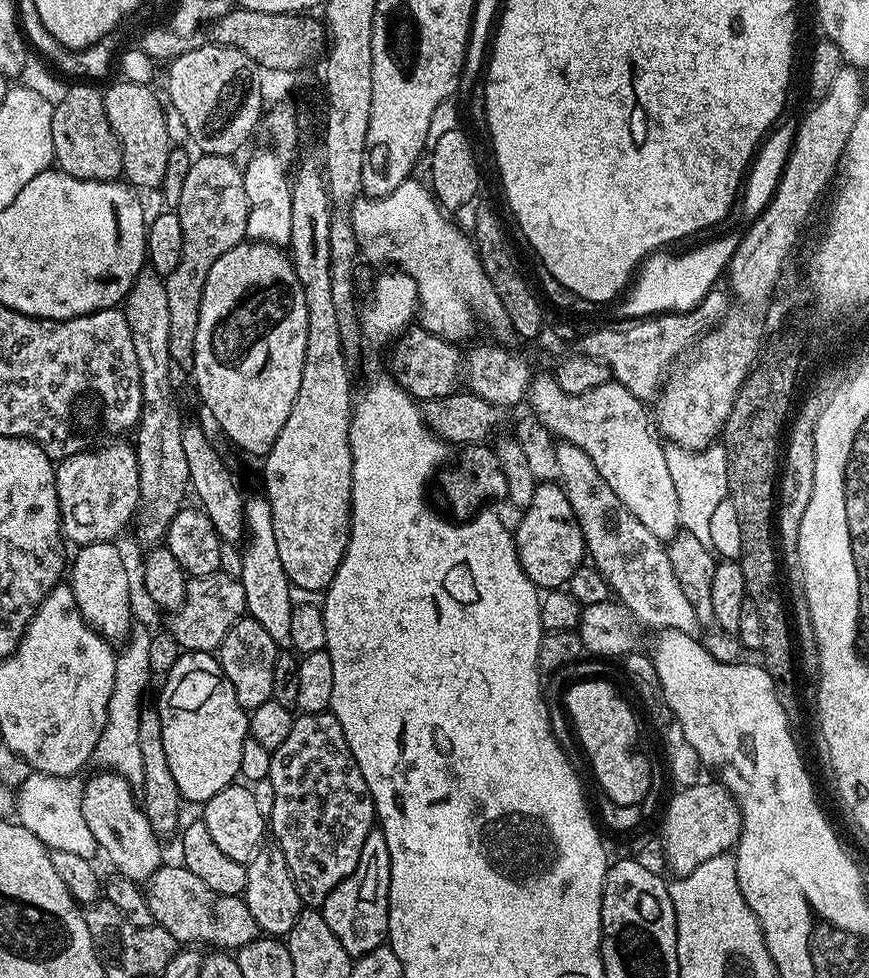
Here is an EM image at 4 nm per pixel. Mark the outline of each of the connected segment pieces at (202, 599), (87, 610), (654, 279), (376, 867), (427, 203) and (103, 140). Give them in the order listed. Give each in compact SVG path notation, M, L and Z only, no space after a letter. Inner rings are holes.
M215 572L189 579L184 604L178 611L171 613L170 631L181 649L190 652L215 653L226 634L238 623L246 612L244 587L235 576Z
M113 541L90 543L77 549L74 564L70 566L68 584L78 604L79 612L100 636L109 642L123 641L131 628L133 618L130 606L130 576L124 558Z
M739 233L726 234L682 254L670 254L671 251L668 250L652 253L641 264L633 284L619 301L621 304L618 316L626 320L641 319L662 313L688 312L694 309L717 285L716 280L719 277L721 279L727 271L734 251L740 245L740 237Z
M373 830L362 846L362 858L354 874L350 874L326 898L322 906L326 926L334 930L334 938L342 942L342 950L355 958L381 947L388 935L388 891L390 890L390 850L383 832Z
M409 178L385 196L357 196L350 205L359 255L414 278L418 290L418 320L426 331L444 340L461 342L472 332L476 316L494 331L508 328L508 315L484 272L475 243L447 220L429 187ZM476 315L476 316L475 316Z
M76 82L52 110L52 141L55 163L59 171L79 180L121 179L122 146L104 113L104 98L99 87L88 82Z

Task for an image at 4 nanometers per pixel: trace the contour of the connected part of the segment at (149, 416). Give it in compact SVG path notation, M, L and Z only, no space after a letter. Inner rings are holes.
M145 266L138 278L134 278L122 311L130 322L144 399L140 422L134 429L140 483L140 506L134 517L134 529L138 543L156 546L167 537L170 522L180 513L185 503L184 495L190 492L186 454L182 450L180 433L182 419L176 406L176 392L172 389L174 365L170 358L170 302L166 299L164 277L159 276L151 266Z

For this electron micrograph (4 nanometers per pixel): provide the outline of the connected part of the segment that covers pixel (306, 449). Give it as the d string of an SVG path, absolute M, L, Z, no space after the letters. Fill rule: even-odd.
M308 156L296 168L296 177L291 177L291 209L293 217L291 219L290 240L287 247L290 249L292 265L298 274L298 280L302 282L302 290L306 290L306 362L302 362L302 386L298 386L298 398L294 398L294 406L290 406L290 418L286 418L286 426L274 438L274 446L268 451L268 455L263 457L264 464L264 488L263 495L268 497L270 502L270 514L274 522L274 538L278 542L278 558L282 558L282 570L286 570L288 582L294 587L302 587L305 590L323 593L334 578L338 566L344 557L344 551L348 545L348 527L352 517L352 455L350 454L350 442L348 441L348 422L352 405L354 403L354 388L352 392L352 378L348 374L349 357L344 355L341 344L341 335L338 334L338 318L335 317L334 302L330 291L330 222L332 214L330 211L330 201L326 187L326 173L321 161L312 156Z

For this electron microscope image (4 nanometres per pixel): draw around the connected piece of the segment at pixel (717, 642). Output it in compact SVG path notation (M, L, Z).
M681 531L667 545L670 566L674 566L674 578L678 578L678 586L682 586L682 594L686 594L691 609L694 610L698 639L704 645L706 651L714 658L718 658L720 664L734 664L741 659L742 645L737 633L722 630L718 626L718 617L714 614L714 606L711 600L711 589L714 582L714 570L718 563L717 557L711 548L702 546L698 539L686 531Z

